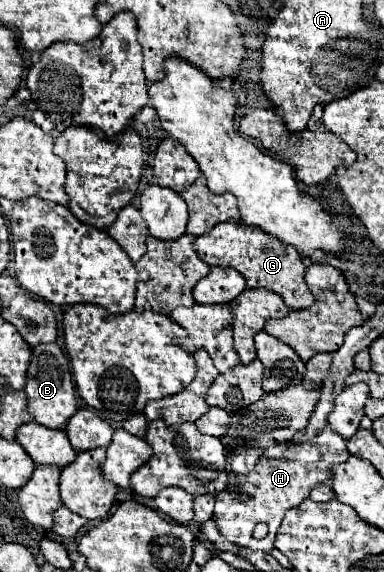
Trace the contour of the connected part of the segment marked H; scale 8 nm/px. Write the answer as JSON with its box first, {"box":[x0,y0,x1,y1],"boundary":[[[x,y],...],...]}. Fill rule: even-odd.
{"box":[213,427,349,553],"boundary":[[[325,427],[325,431],[321,431],[321,435],[317,435],[317,439],[313,439],[309,443],[301,443],[297,447],[277,445],[277,447],[271,447],[269,451],[263,451],[261,461],[249,473],[249,479],[241,487],[231,477],[233,487],[241,493],[239,499],[233,499],[229,495],[229,491],[221,491],[217,495],[217,503],[215,503],[215,511],[213,511],[217,527],[221,529],[221,533],[225,535],[227,541],[237,543],[241,547],[261,549],[261,551],[269,553],[273,549],[275,533],[277,533],[285,513],[291,507],[297,507],[303,499],[307,499],[309,491],[315,485],[327,481],[329,467],[333,467],[333,463],[343,463],[345,457],[349,457],[345,439],[341,439],[341,435],[333,433],[329,427]],[[257,523],[267,523],[269,535],[265,539],[253,537],[253,529]]]}

